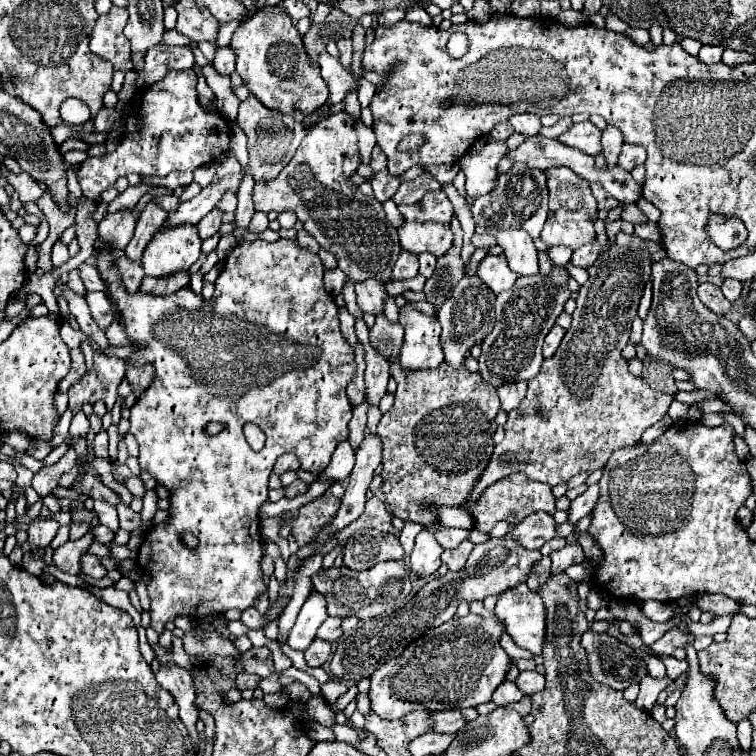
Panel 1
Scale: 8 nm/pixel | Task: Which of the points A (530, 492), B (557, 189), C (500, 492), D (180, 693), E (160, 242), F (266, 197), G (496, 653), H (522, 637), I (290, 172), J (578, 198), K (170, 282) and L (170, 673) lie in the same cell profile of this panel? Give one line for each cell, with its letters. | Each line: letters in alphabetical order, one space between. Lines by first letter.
A C
B J
D L
E
F I
G
H
K

